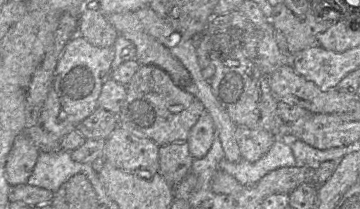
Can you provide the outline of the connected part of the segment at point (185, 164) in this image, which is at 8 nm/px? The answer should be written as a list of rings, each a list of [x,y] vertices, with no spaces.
[[[187,141],[159,147],[159,172],[171,186],[180,183],[191,172],[193,160]]]

